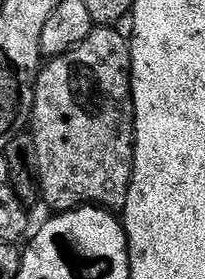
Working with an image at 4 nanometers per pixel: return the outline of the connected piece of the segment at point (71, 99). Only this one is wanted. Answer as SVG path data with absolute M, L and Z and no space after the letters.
M94 26L93 31L87 37L87 41L79 41L69 51L50 58L37 72L37 81L33 89L33 109L31 112L31 127L33 123L33 155L37 158L37 175L41 178L41 195L45 203L50 207L50 212L74 211L76 207L92 205L103 207L106 211L114 213L124 212L127 205L127 193L133 180L133 145L135 132L133 129L133 81L131 72L133 62L129 52L130 41L124 40L116 33L114 26Z

